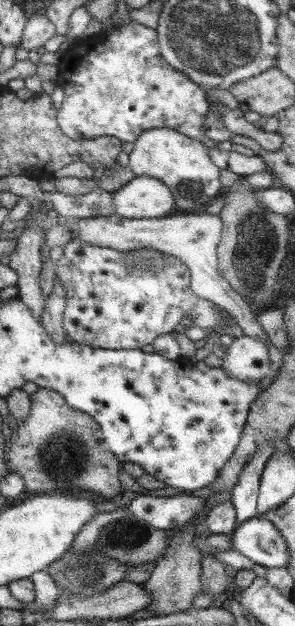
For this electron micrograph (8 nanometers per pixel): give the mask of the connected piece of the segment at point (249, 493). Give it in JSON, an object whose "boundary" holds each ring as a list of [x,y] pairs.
{"boundary":[[[268,440],[255,452],[252,461],[244,467],[239,482],[230,491],[230,499],[236,511],[236,527],[247,520],[258,516],[257,498],[259,497],[259,484],[268,460],[274,452],[274,440]]]}

